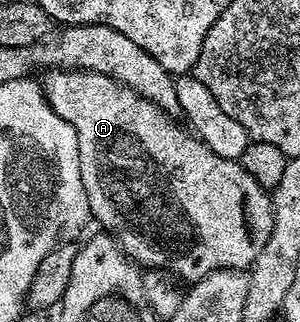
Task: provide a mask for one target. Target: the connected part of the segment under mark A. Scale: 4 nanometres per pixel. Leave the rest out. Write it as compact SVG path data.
M52 70L45 75L46 79L41 79L40 85L42 87L43 94L46 95L46 102L56 112L56 116L60 116L64 120L68 120L68 124L72 124L72 128L76 132L76 140L78 141L78 155L80 156L80 180L84 180L84 192L88 196L88 208L90 209L91 219L96 223L99 222L101 229L105 233L111 234L118 242L118 246L126 255L137 262L139 267L149 268L152 270L165 270L167 274L173 276L175 279L181 280L186 284L193 284L199 282L204 276L208 276L212 272L217 270L241 270L243 272L249 271L253 266L256 256L262 251L262 246L268 242L268 236L272 234L272 224L274 223L274 203L271 195L260 184L256 184L256 180L252 180L252 176L248 176L248 172L244 172L241 161L233 158L225 158L224 156L216 156L216 152L212 152L212 148L208 148L201 142L198 135L191 132L185 125L177 126L175 119L169 114L165 114L155 102L149 102L144 96L140 96L132 88L123 86L120 82L113 82L108 76L103 74L97 74L95 70Z

